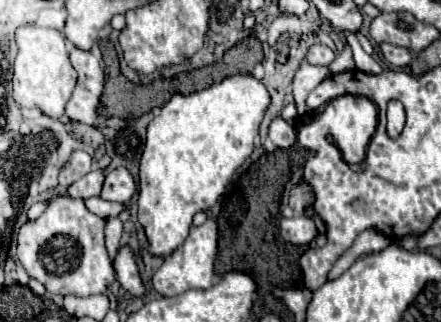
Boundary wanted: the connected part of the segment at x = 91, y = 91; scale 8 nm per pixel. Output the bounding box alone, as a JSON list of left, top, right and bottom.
[66,46,104,126]

